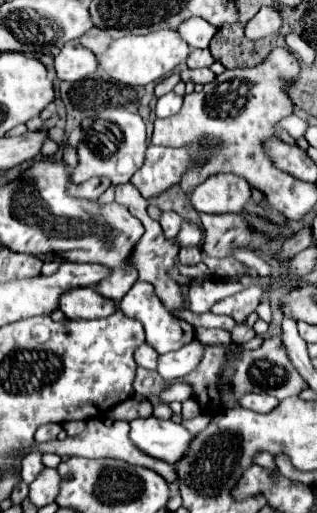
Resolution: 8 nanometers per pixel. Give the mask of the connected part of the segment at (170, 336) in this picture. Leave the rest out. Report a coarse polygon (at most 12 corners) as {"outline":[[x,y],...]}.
{"outline":[[137,281],[121,311],[139,319],[157,353],[177,351],[195,329],[173,317],[153,285]]}

